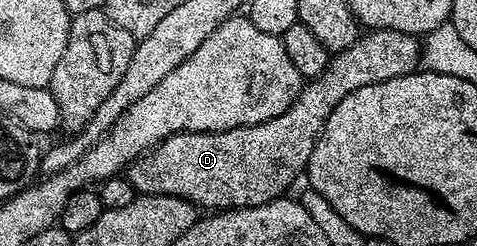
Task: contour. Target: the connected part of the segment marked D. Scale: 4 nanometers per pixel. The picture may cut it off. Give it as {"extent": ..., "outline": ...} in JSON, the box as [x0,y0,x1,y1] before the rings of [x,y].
{"extent":[127,29,423,211],"outline":[[[374,29],[358,36],[351,47],[332,54],[327,67],[319,76],[306,80],[301,87],[301,94],[275,119],[267,119],[258,125],[244,125],[234,129],[224,129],[221,133],[176,133],[153,146],[142,157],[136,157],[128,166],[127,176],[138,194],[151,197],[181,197],[195,207],[205,211],[224,211],[226,209],[250,209],[256,205],[265,205],[276,201],[286,192],[285,188],[306,172],[311,151],[317,138],[325,129],[331,111],[347,95],[367,87],[371,83],[383,83],[387,79],[402,77],[418,72],[423,61],[423,45],[412,33]]]}

